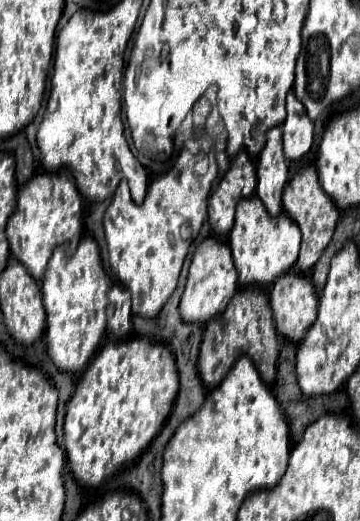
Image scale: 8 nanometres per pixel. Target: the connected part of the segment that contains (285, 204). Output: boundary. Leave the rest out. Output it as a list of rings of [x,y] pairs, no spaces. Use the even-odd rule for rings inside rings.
[[[314,166],[302,168],[292,178],[292,182],[286,186],[286,192],[282,196],[282,208],[288,214],[288,218],[292,218],[298,224],[298,228],[302,232],[302,248],[300,248],[300,256],[298,256],[298,262],[296,262],[296,270],[310,272],[314,268],[314,264],[318,262],[318,256],[322,256],[322,252],[326,250],[326,244],[330,244],[334,228],[338,224],[338,218],[340,218],[340,210],[324,194]]]

